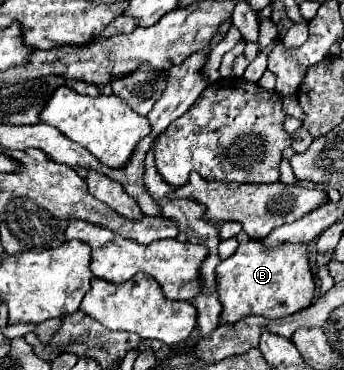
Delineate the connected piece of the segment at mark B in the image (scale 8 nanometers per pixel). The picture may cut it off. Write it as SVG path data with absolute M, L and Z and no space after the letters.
M249 239L241 243L235 255L217 265L217 293L223 305L221 323L235 323L247 315L261 315L267 319L279 319L291 315L303 307L309 307L315 295L315 279L309 265L307 243L285 243L285 245L261 245L261 239Z

